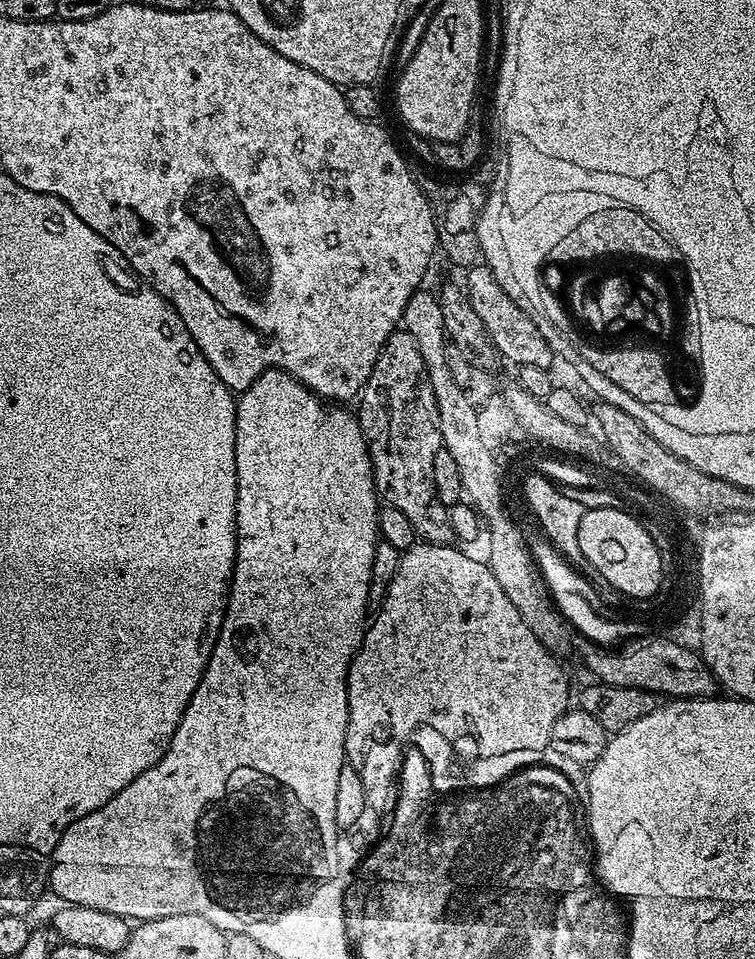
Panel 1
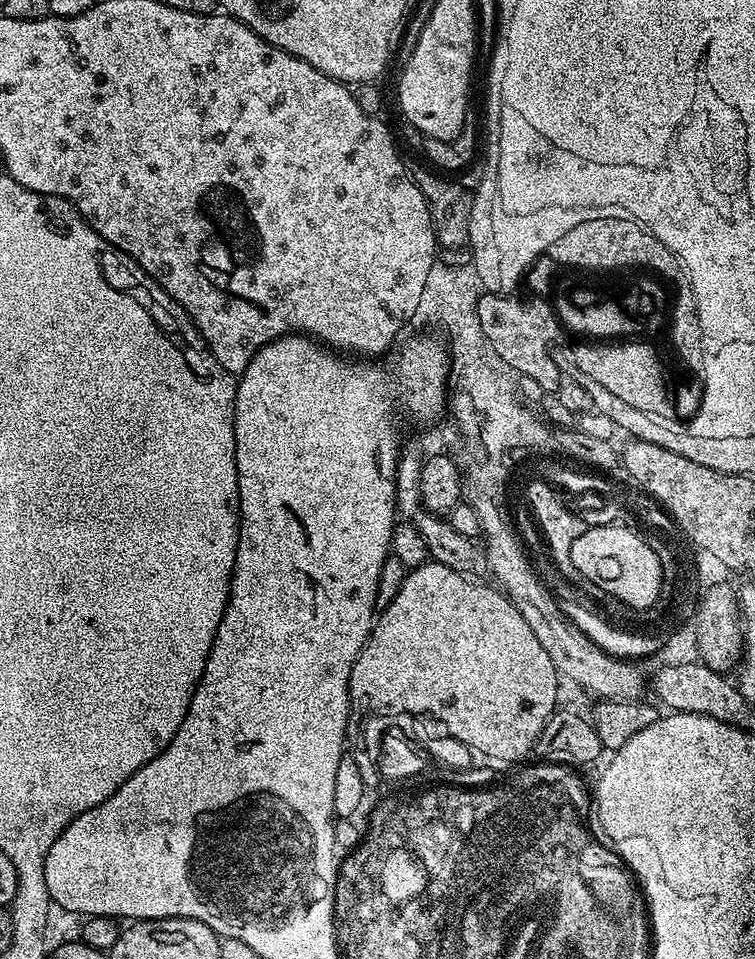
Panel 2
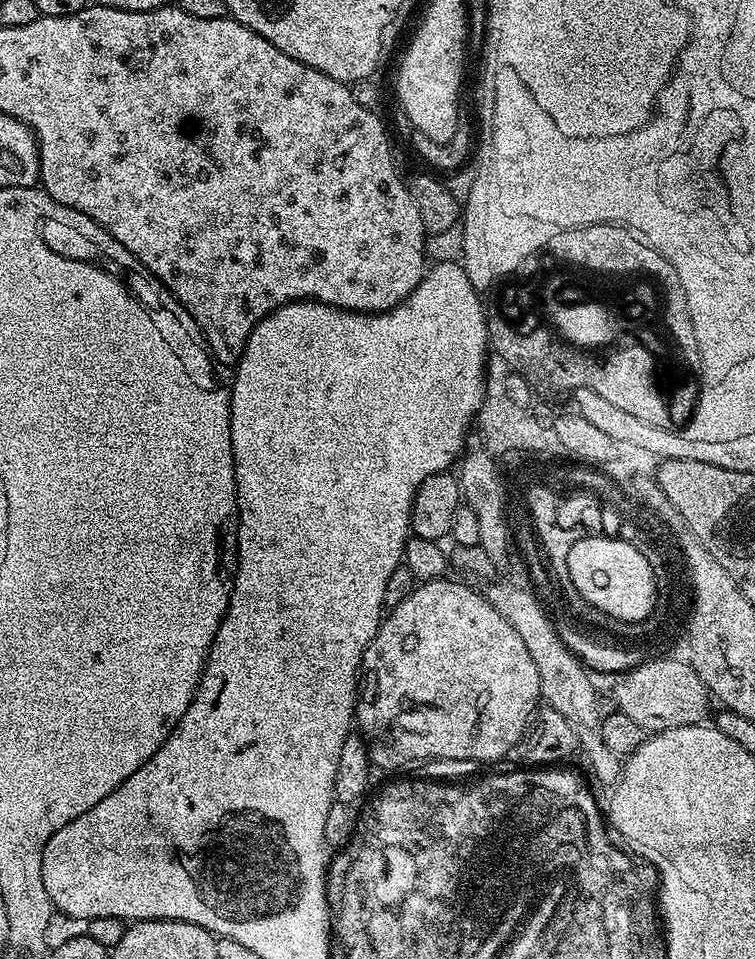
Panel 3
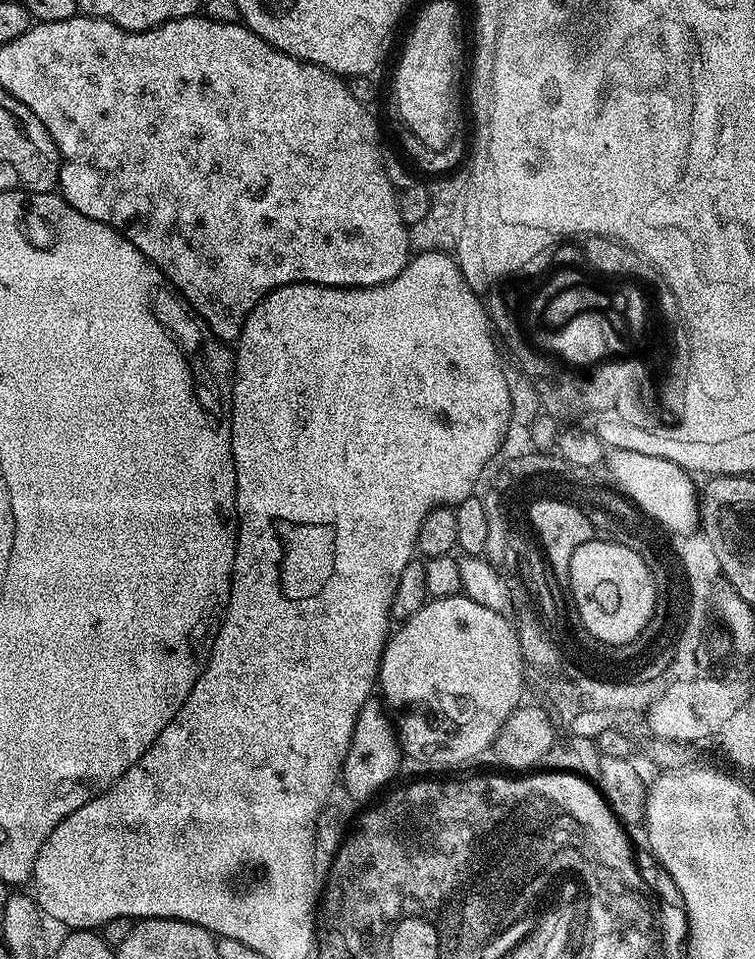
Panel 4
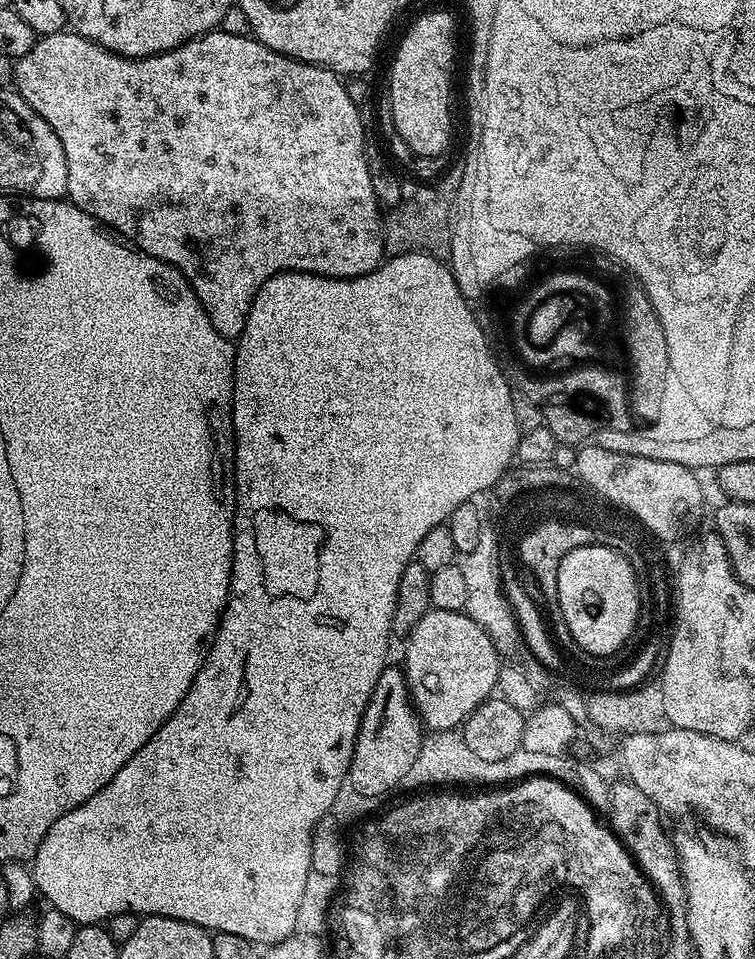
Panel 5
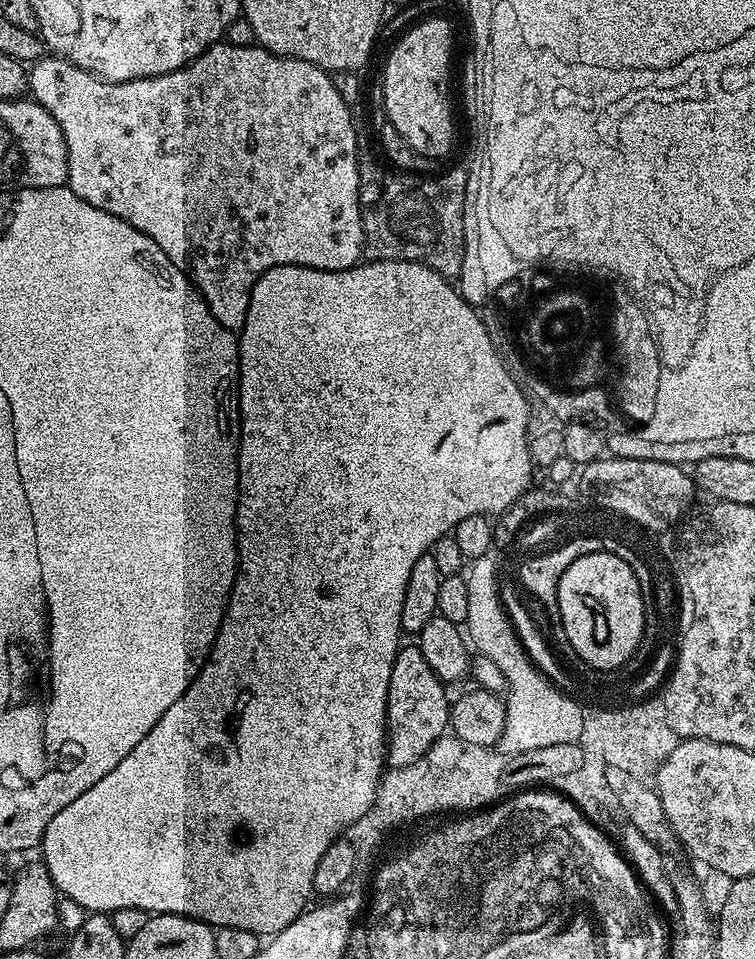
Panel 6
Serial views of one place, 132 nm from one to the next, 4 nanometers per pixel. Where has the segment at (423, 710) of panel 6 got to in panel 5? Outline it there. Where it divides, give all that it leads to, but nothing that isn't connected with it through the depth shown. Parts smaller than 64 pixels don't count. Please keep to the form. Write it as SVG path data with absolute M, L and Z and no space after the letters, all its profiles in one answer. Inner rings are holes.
M403 667L384 668L364 711L347 779L364 795L373 798L386 795L391 788L407 781L410 766L414 766L425 739L426 728L412 701L412 689L408 687Z

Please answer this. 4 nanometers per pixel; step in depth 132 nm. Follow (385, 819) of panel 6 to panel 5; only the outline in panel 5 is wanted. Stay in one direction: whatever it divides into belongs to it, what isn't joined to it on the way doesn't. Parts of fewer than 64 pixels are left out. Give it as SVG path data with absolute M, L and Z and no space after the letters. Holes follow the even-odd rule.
M432 734L425 739L414 766L410 766L406 784L416 788L412 790L428 790L433 786L504 786L523 779L521 765L516 763L515 759L490 762L478 758L478 754L466 746L463 735Z

